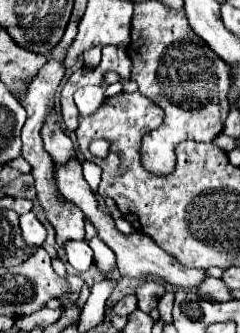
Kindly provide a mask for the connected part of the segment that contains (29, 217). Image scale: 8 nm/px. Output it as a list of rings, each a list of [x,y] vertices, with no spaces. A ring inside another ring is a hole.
[[[25,213],[19,217],[19,225],[21,225],[21,235],[25,239],[25,243],[31,243],[31,245],[41,245],[45,241],[45,227],[37,221],[35,213]]]

